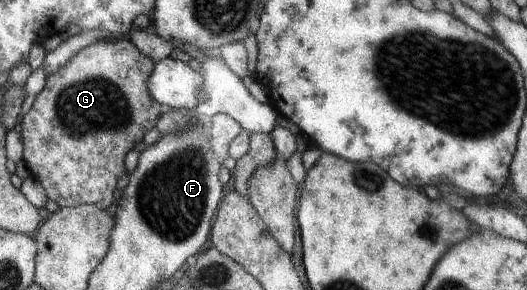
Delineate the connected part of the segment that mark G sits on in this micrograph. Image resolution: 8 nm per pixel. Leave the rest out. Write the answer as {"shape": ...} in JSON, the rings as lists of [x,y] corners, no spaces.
{"shape":[[[99,40],[83,46],[76,51],[66,62],[59,66],[53,73],[47,74],[44,79],[45,84],[41,91],[34,97],[32,105],[26,114],[22,116],[19,131],[22,139],[22,160],[28,168],[29,175],[33,176],[41,187],[45,190],[48,201],[55,202],[59,208],[63,206],[78,206],[81,204],[94,205],[100,210],[107,209],[113,201],[113,190],[117,185],[124,181],[126,176],[123,157],[127,151],[131,150],[134,143],[141,142],[145,129],[154,126],[155,120],[165,109],[160,103],[157,103],[148,92],[146,79],[148,73],[153,67],[154,61],[145,57],[131,42],[127,40]]]}

